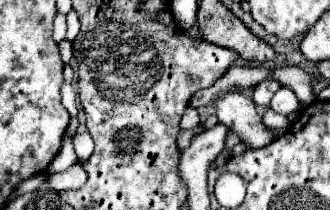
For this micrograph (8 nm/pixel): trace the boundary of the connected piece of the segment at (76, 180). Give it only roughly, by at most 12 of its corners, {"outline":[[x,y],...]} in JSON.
{"outline":[[78,164],[48,174],[46,182],[54,192],[76,190],[87,180]]}

